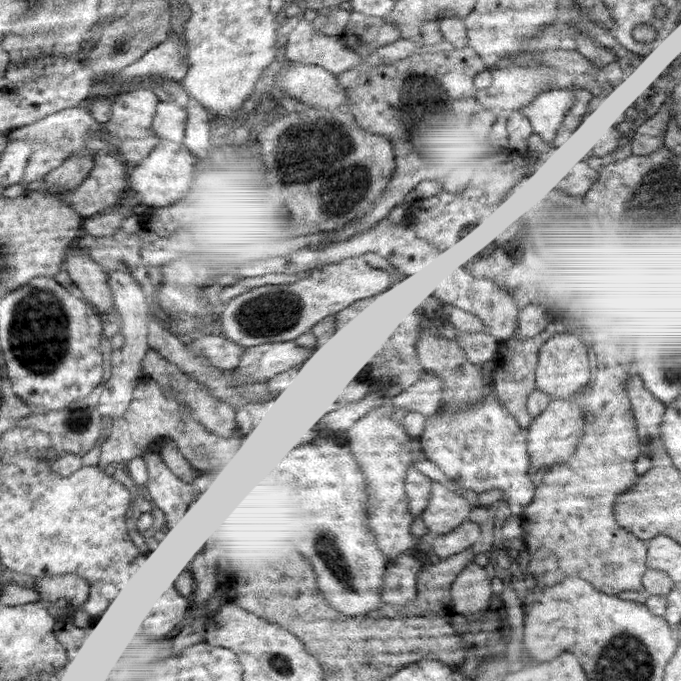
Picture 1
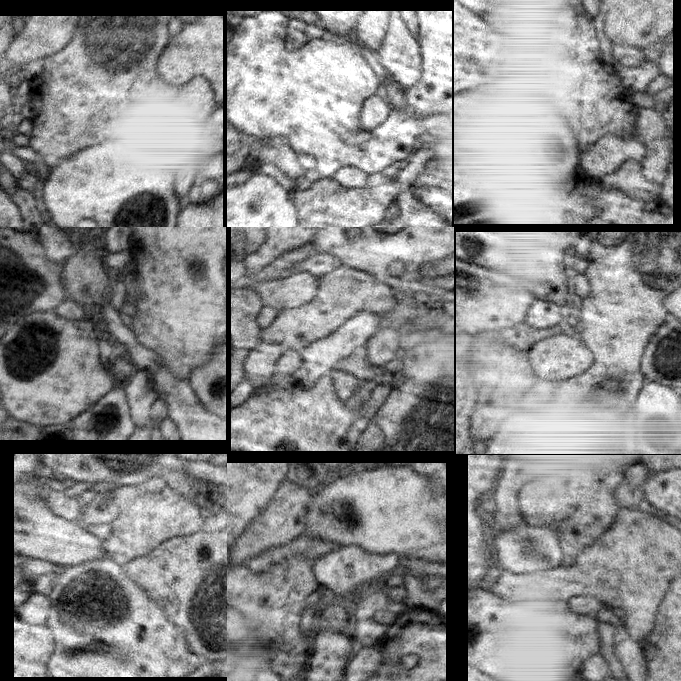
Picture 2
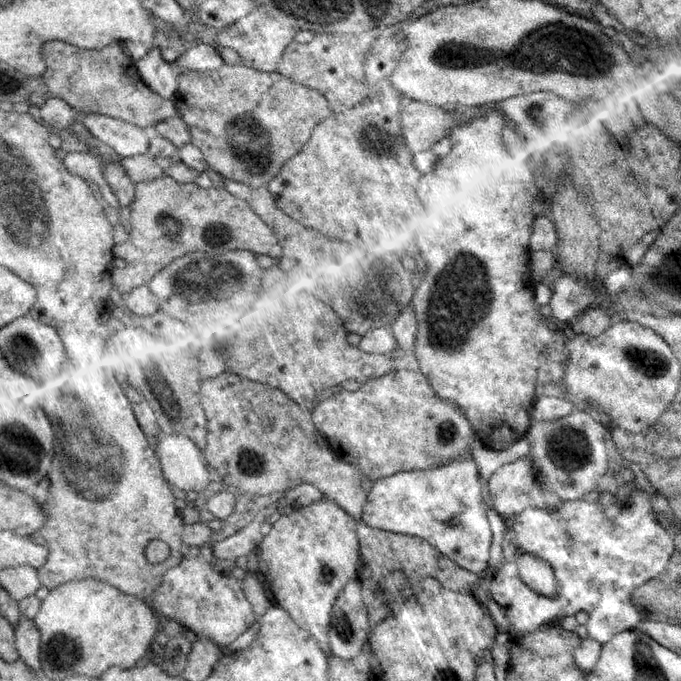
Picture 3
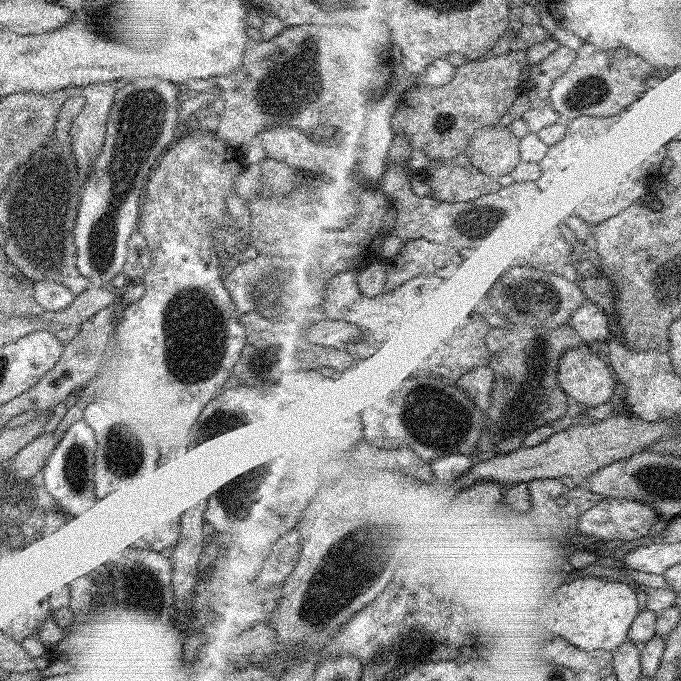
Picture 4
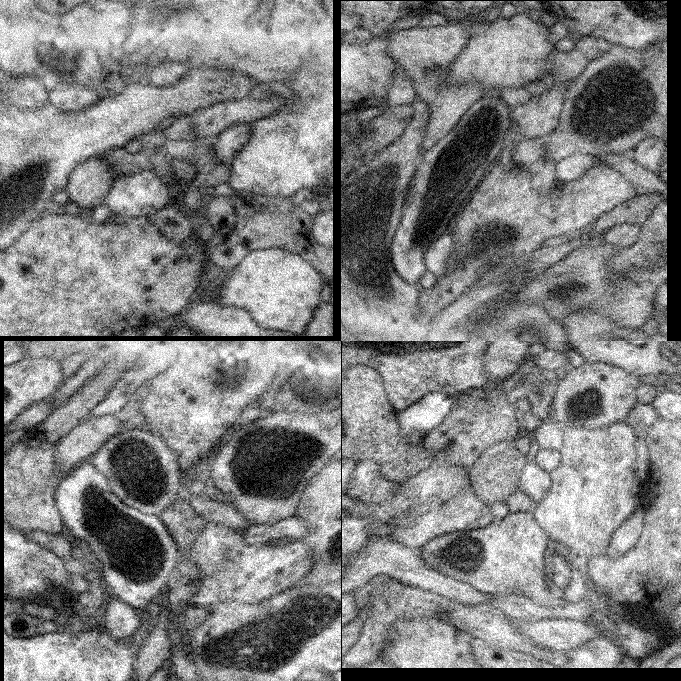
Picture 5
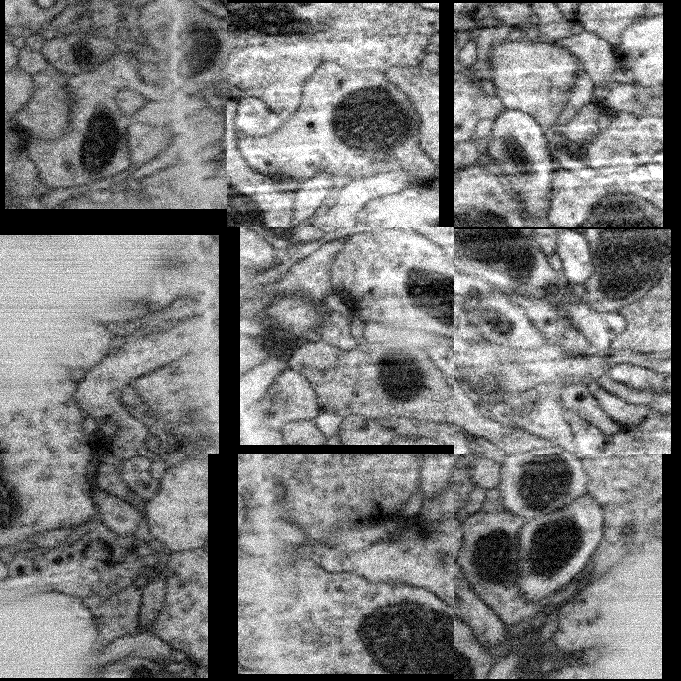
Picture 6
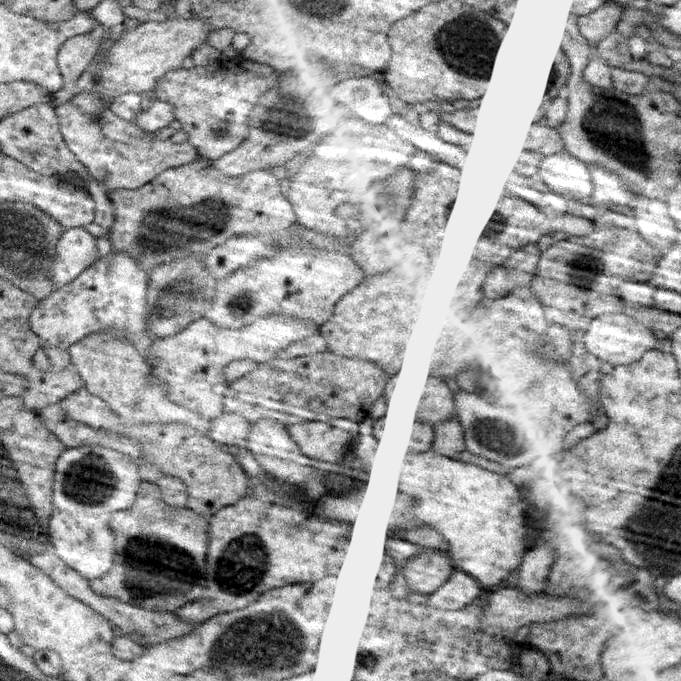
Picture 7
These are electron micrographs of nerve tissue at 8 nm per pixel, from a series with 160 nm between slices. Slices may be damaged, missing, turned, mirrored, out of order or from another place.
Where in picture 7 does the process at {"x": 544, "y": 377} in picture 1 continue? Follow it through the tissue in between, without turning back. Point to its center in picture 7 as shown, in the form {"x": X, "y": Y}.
{"x": 617, "y": 340}

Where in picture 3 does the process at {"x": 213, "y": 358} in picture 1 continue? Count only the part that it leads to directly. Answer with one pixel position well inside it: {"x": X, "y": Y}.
{"x": 296, "y": 345}

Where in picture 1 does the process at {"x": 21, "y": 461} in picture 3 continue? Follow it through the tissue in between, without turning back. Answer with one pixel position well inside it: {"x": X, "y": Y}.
{"x": 648, "y": 411}

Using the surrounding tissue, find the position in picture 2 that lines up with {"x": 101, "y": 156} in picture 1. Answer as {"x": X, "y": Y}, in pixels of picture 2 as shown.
{"x": 333, "y": 644}

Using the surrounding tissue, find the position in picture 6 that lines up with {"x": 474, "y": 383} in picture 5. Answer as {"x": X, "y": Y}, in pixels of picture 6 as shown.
{"x": 216, "y": 55}

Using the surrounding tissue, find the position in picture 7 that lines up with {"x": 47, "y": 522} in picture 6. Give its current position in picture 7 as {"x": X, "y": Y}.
{"x": 632, "y": 535}

